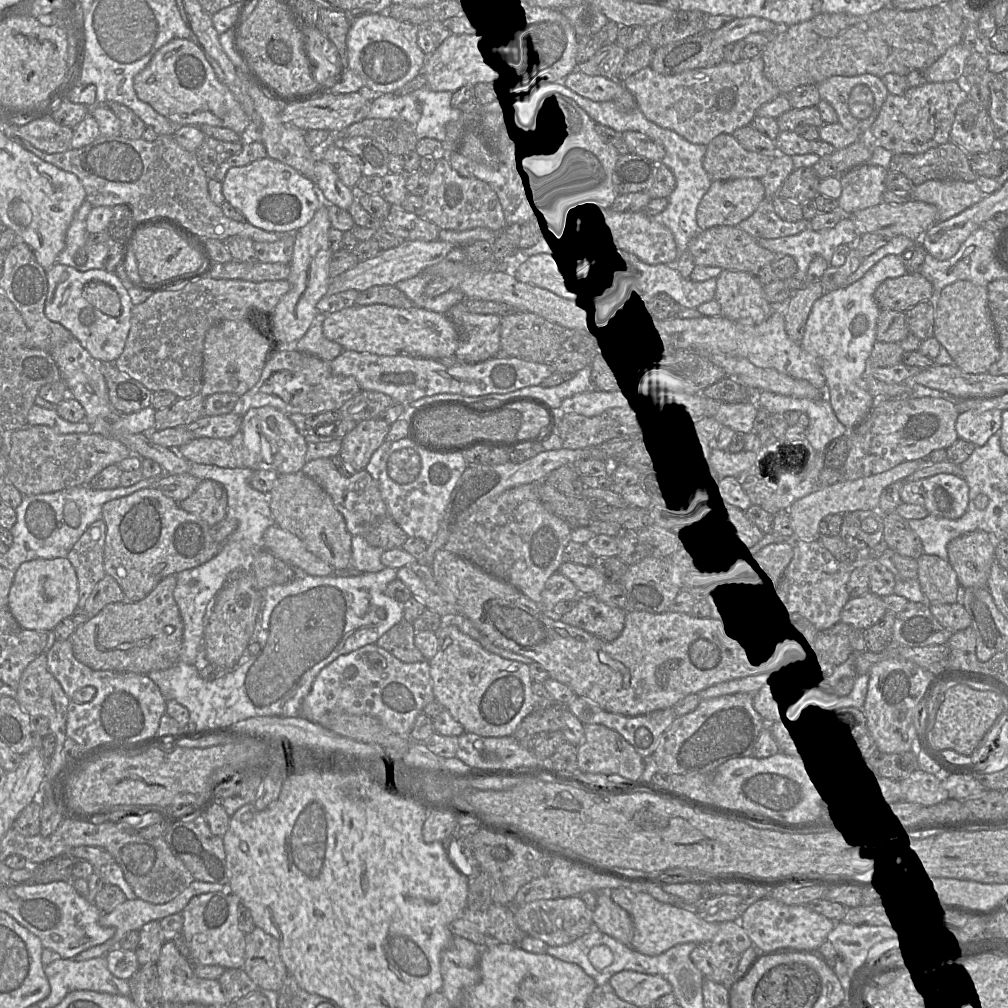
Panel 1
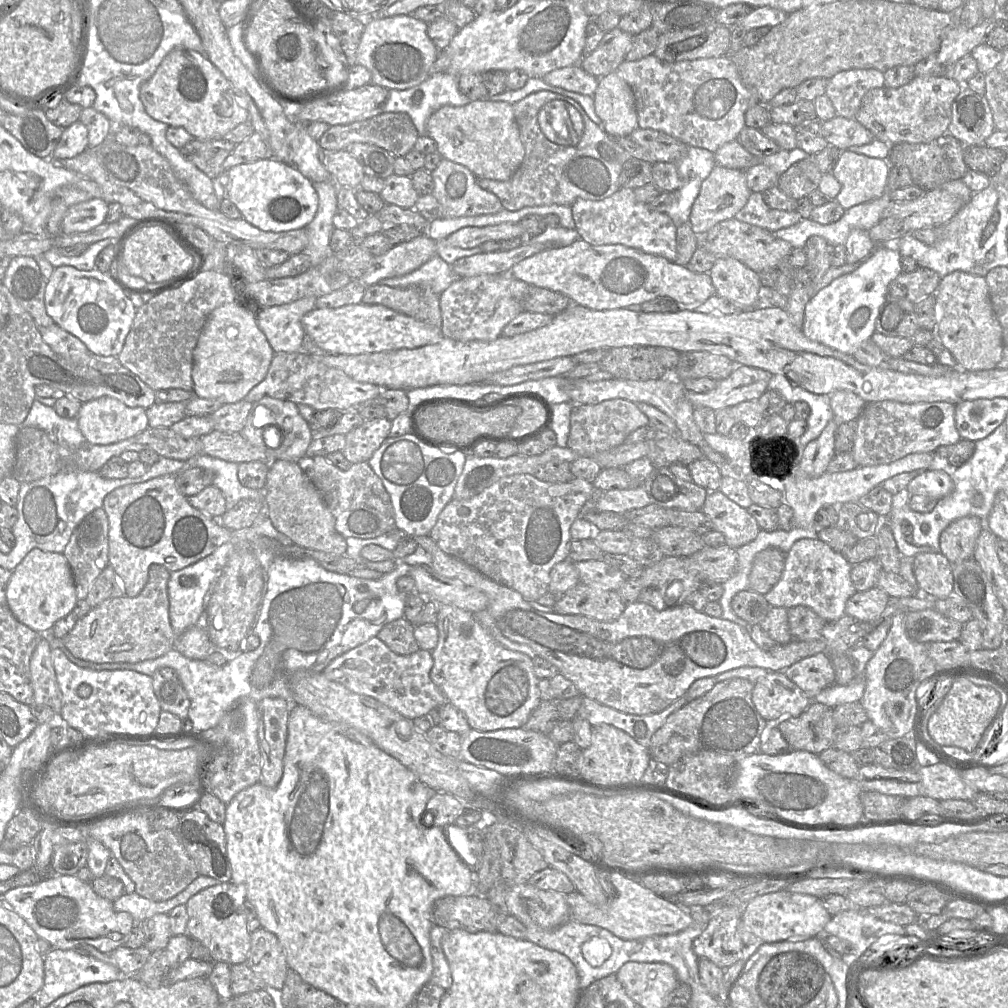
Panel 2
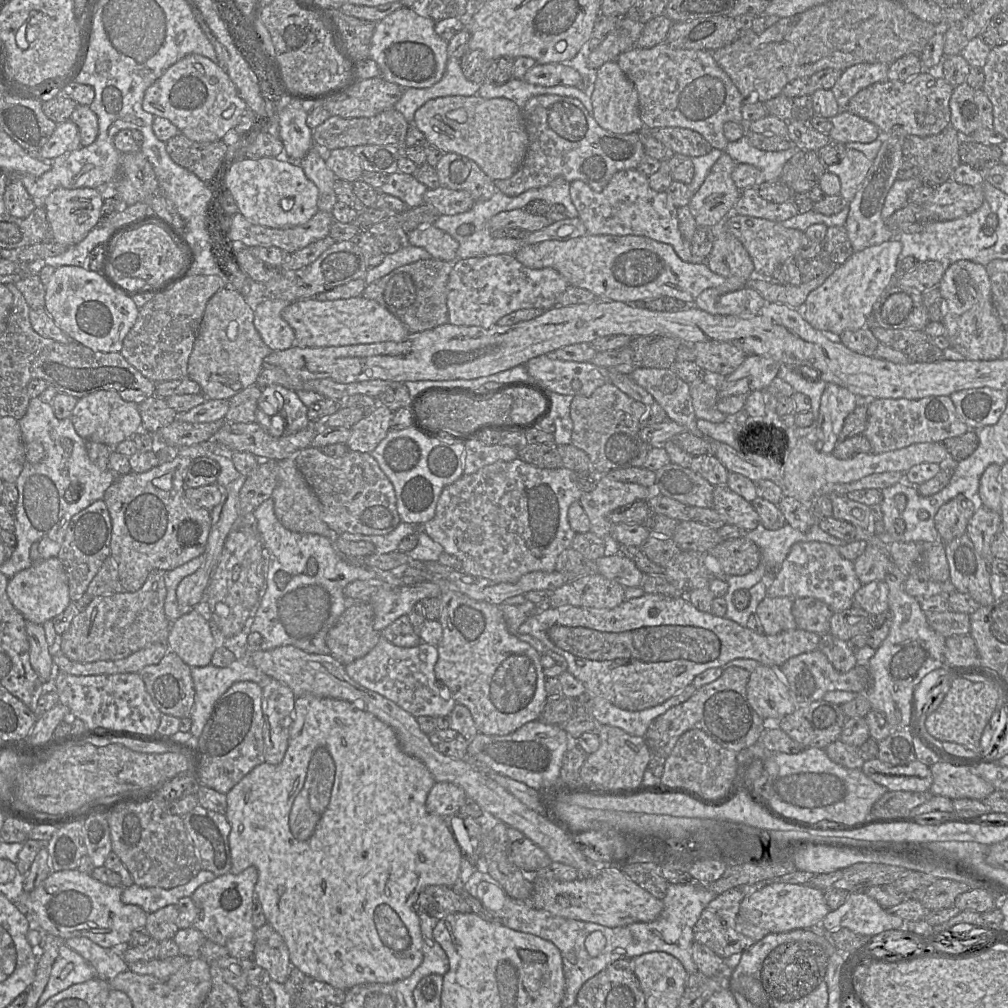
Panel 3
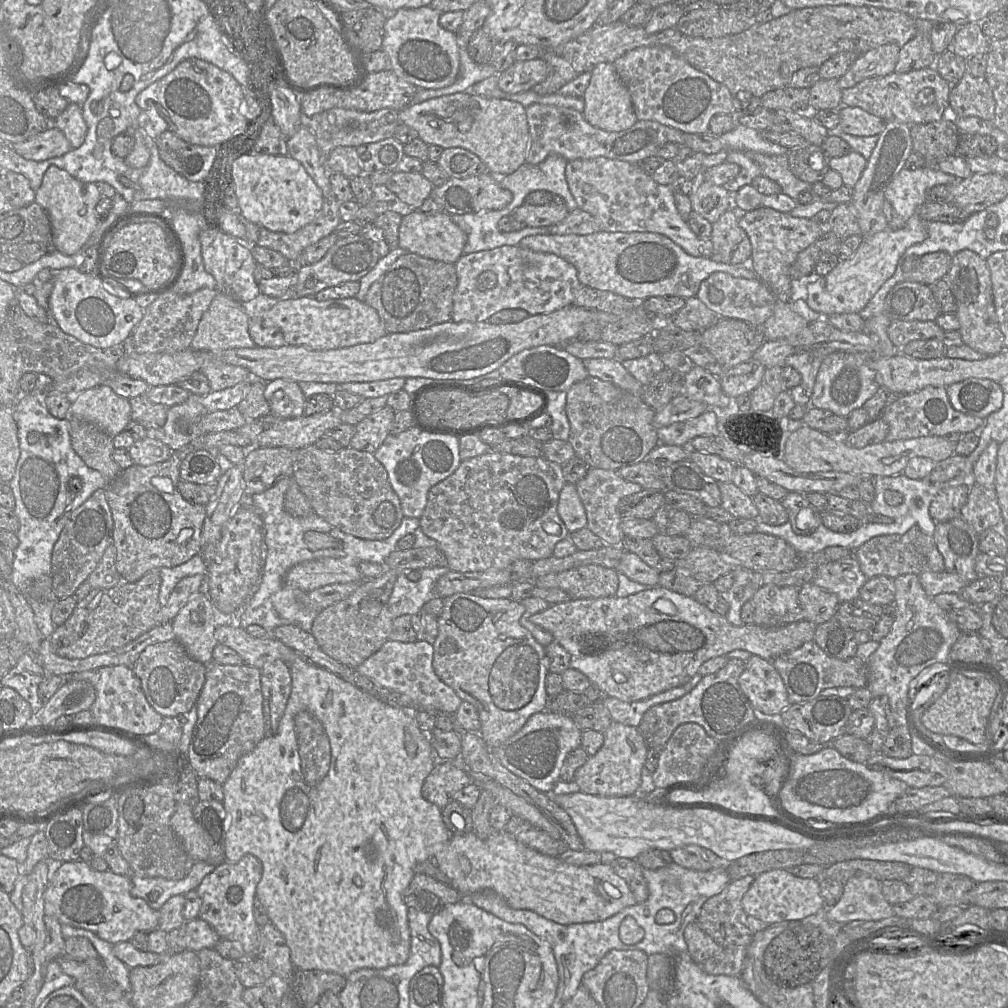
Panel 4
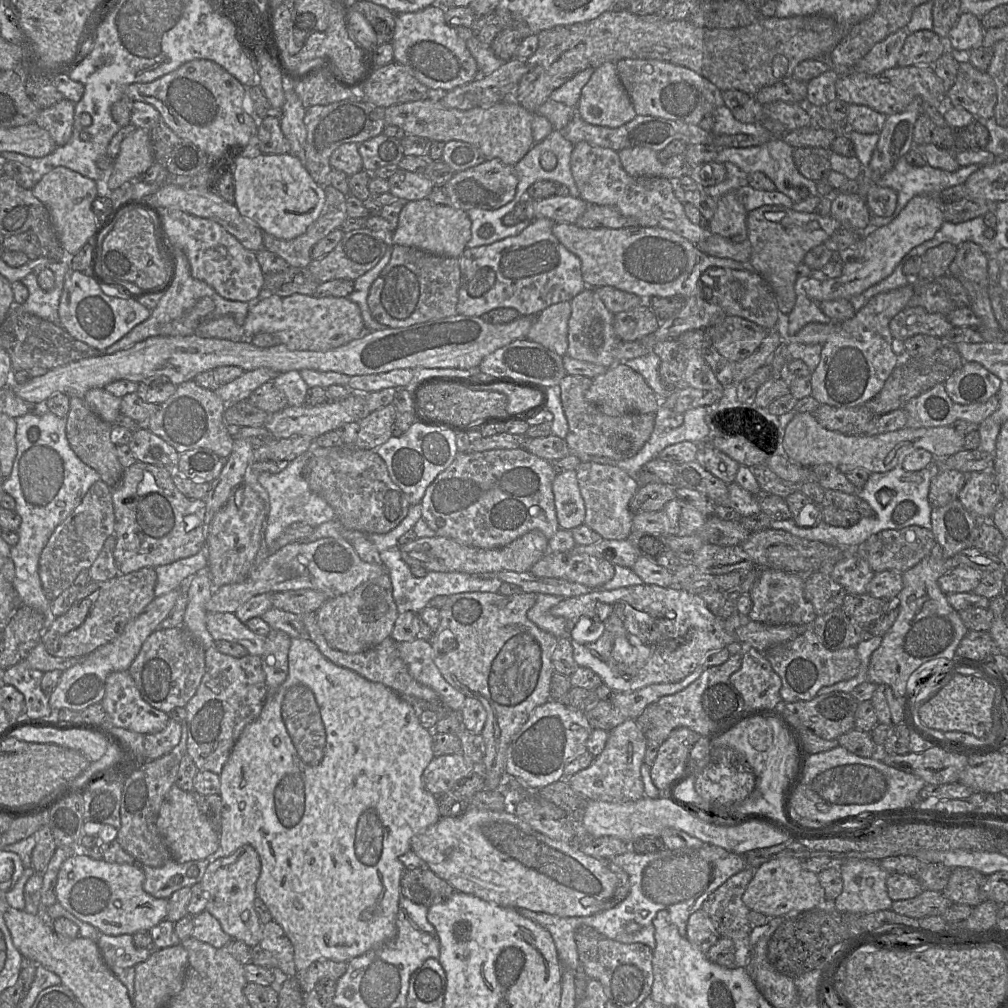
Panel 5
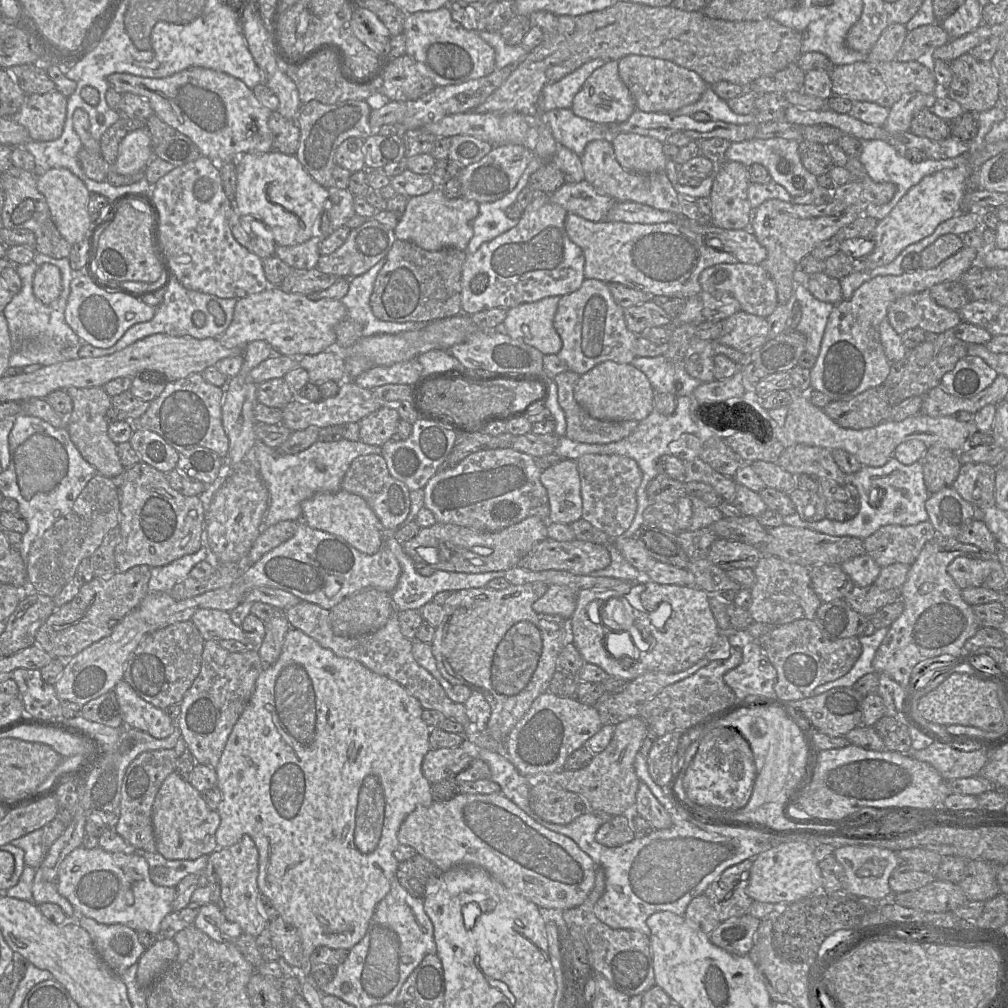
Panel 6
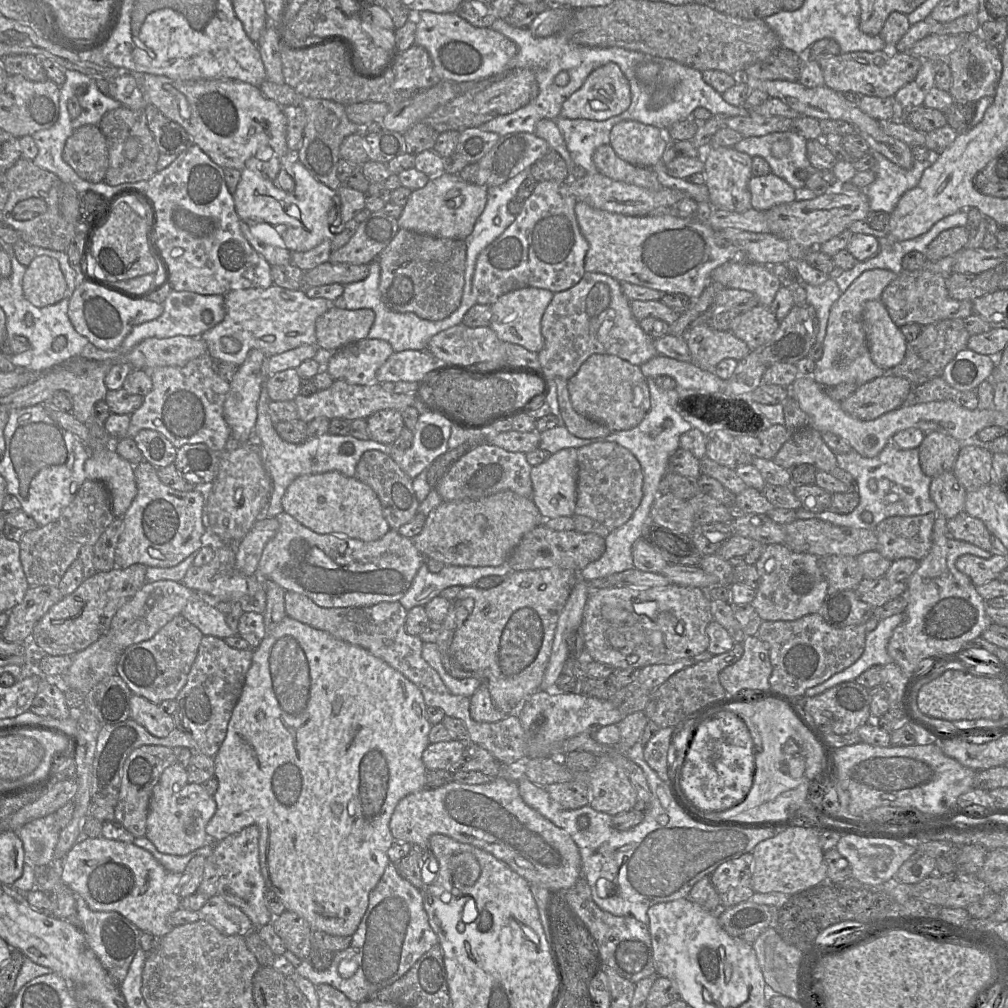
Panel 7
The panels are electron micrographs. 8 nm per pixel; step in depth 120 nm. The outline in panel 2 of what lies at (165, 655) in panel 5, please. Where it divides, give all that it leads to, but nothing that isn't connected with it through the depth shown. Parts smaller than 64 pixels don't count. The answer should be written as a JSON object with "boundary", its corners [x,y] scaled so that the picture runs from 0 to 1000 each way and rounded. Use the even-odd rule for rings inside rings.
{"boundary":[[[168,662],[160,663],[151,670],[151,677],[160,703],[180,714],[188,713],[188,694],[175,667]]]}

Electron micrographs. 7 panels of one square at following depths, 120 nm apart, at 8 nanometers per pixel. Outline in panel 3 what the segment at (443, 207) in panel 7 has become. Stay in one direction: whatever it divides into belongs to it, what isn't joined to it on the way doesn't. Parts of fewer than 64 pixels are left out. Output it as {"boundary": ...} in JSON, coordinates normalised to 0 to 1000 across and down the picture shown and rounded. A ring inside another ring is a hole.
{"boundary":[[[431,223],[418,224],[403,233],[402,241],[424,248],[433,258],[451,260],[454,240]]]}

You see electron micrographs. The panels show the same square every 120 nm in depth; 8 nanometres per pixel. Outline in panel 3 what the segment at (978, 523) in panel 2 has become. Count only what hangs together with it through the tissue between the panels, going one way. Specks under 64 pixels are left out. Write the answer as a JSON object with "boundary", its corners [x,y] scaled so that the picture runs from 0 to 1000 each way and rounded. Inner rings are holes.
{"boundary":[[[950,490],[930,507],[928,523],[937,540],[958,529],[959,521],[968,508],[968,502],[955,490]]]}

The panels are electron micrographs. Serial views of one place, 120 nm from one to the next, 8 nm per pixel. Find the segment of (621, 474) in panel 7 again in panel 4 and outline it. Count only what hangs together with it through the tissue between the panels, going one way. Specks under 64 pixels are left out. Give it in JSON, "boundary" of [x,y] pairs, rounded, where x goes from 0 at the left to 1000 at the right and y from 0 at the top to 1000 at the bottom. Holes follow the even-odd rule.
{"boundary":[[[585,464],[582,471],[573,477],[570,483],[580,506],[581,524],[592,531],[600,541],[614,542],[619,530],[616,526],[613,500],[618,494],[636,487],[637,483],[619,476],[612,467],[594,464]]]}

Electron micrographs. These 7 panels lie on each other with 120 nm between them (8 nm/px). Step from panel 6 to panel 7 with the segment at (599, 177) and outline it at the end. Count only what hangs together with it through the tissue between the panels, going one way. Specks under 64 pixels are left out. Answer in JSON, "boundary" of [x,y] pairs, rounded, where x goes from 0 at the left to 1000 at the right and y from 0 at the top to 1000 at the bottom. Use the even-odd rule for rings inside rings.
{"boundary":[[[605,142],[596,144],[590,149],[588,161],[594,172],[608,179],[645,188],[657,186],[649,168],[619,160],[611,153]]]}

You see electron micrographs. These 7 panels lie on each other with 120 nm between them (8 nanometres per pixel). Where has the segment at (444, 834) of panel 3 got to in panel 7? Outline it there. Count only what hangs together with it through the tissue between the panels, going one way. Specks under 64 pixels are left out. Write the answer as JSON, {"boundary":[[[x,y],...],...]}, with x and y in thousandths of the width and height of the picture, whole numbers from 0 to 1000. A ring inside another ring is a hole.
{"boundary":[[[284,610],[271,625],[264,627],[258,640],[252,644],[250,659],[226,717],[224,731],[212,751],[212,770],[216,774],[216,783],[211,791],[215,802],[204,819],[207,835],[218,835],[246,819],[255,818],[258,822],[258,862],[265,883],[276,889],[284,904],[300,909],[311,924],[331,929],[349,929],[364,903],[367,885],[387,856],[384,844],[392,833],[386,815],[392,801],[404,789],[424,782],[424,763],[419,755],[419,747],[427,738],[425,728],[429,719],[424,713],[423,702],[415,682],[380,655],[357,641],[336,635]]]}

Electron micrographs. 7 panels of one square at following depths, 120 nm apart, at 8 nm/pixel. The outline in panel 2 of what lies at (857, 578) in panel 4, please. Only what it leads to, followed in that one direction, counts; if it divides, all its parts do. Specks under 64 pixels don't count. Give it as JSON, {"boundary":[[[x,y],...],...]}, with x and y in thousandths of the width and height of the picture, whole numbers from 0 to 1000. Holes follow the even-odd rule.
{"boundary":[[[794,535],[781,548],[774,575],[758,591],[766,602],[783,604],[800,601],[818,617],[832,614],[838,609],[841,594],[849,587],[844,576],[845,561],[837,551],[828,548],[819,539],[809,535]]]}

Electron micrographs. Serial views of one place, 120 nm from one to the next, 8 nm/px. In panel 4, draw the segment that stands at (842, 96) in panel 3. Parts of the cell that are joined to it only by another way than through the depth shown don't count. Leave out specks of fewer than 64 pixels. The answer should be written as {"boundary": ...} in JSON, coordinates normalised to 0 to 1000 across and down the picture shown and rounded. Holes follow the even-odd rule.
{"boundary":[[[878,44],[851,56],[840,71],[831,78],[834,89],[848,85],[857,78],[879,75],[888,69],[893,47]]]}

